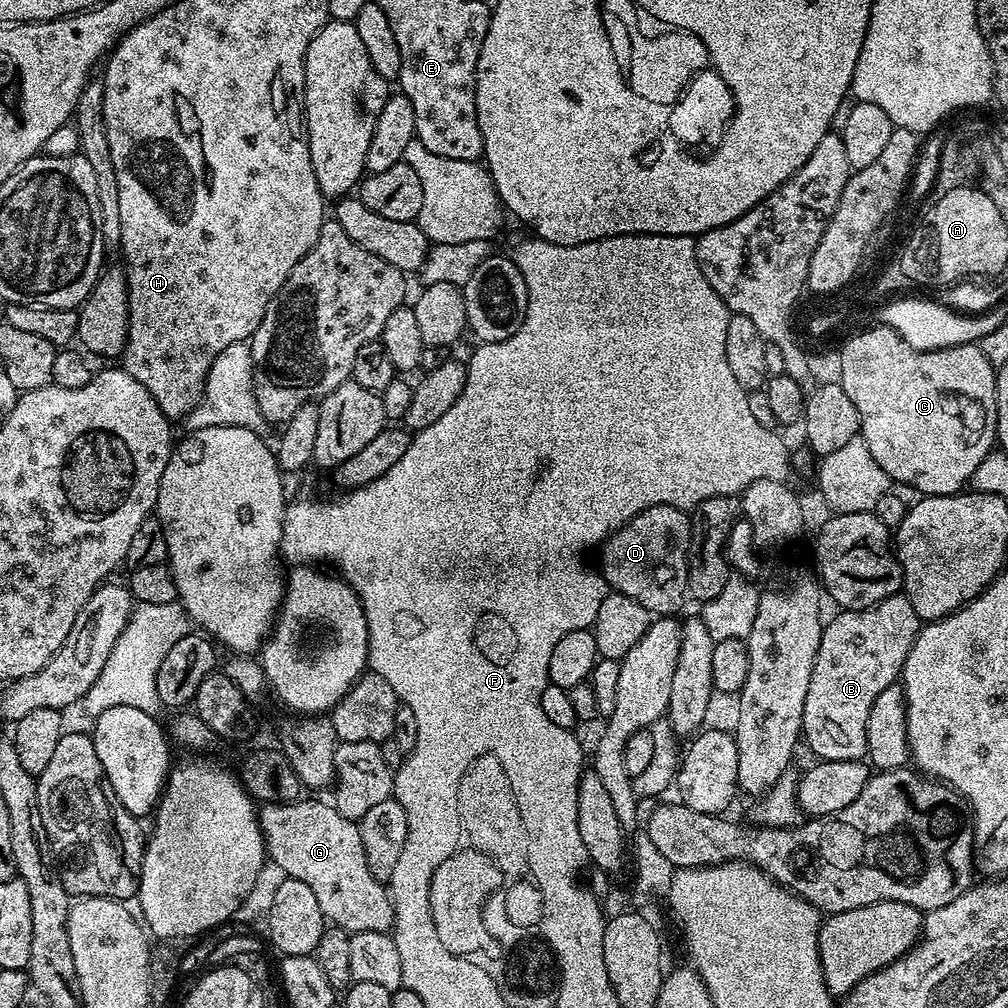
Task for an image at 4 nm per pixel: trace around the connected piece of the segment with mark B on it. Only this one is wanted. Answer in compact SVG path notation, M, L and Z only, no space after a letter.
M903 594L891 596L857 612L840 610L837 613L832 621L829 619L825 623L818 654L814 658L810 690L806 690L806 706L802 714L802 740L820 760L864 760L868 755L866 718L870 718L870 706L874 706L874 698L878 698L886 686L901 679L906 654L910 654L910 646L914 646L922 621L918 614L914 614L914 606L910 606Z

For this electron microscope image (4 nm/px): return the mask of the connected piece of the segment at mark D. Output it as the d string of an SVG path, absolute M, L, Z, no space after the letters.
M654 505L612 533L600 546L601 576L609 587L644 606L651 615L670 616L687 599L691 515L672 505Z

